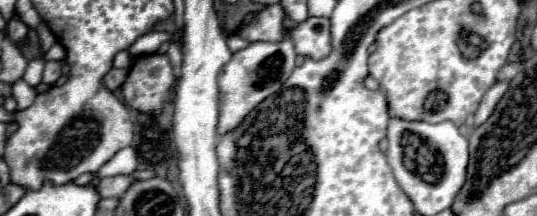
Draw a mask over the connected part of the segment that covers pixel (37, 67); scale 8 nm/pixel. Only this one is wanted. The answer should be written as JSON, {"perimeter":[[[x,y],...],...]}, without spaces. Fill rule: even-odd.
{"perimeter":[[[33,59],[33,61],[29,61],[29,63],[27,63],[27,69],[25,69],[23,79],[25,79],[31,87],[35,87],[35,85],[39,85],[39,83],[41,83],[43,65],[45,65],[45,59]]]}

